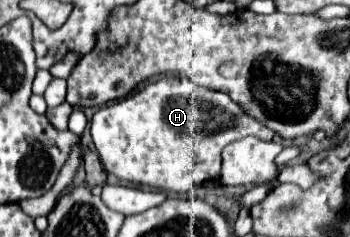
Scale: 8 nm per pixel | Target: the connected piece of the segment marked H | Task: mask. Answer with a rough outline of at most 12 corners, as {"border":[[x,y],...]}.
{"border":[[166,75],[102,105],[118,179],[188,193],[222,149],[274,131],[226,93]]}

